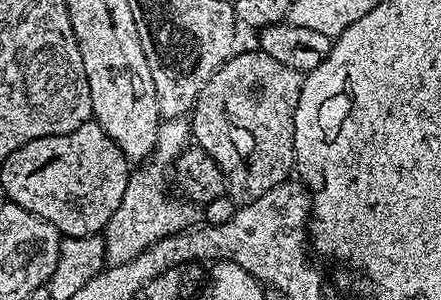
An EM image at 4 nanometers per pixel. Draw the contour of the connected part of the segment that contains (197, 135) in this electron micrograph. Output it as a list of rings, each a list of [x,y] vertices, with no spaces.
[[[261,48],[235,53],[200,88],[194,102],[192,138],[224,179],[225,193],[238,206],[260,200],[264,192],[291,177],[294,160],[294,113],[303,75],[272,60]]]

